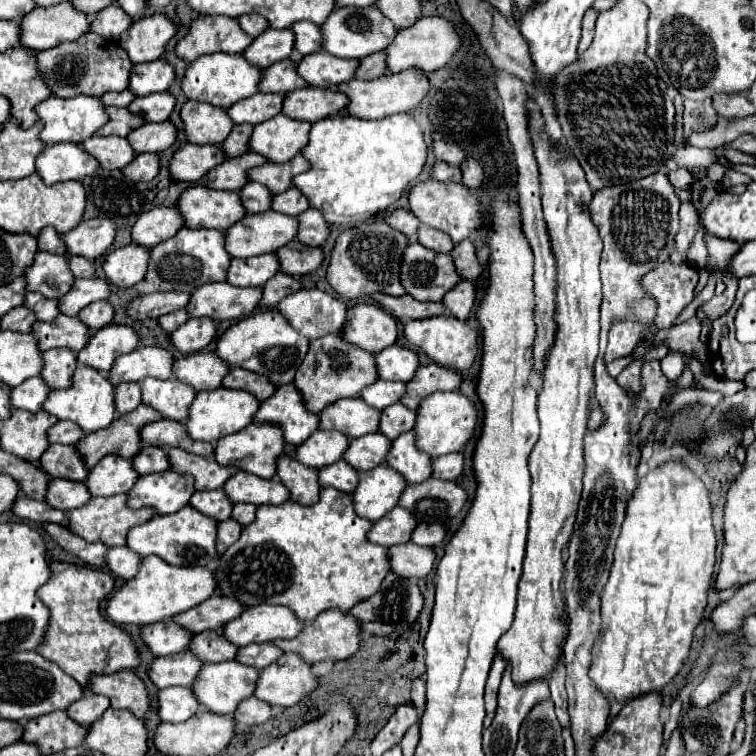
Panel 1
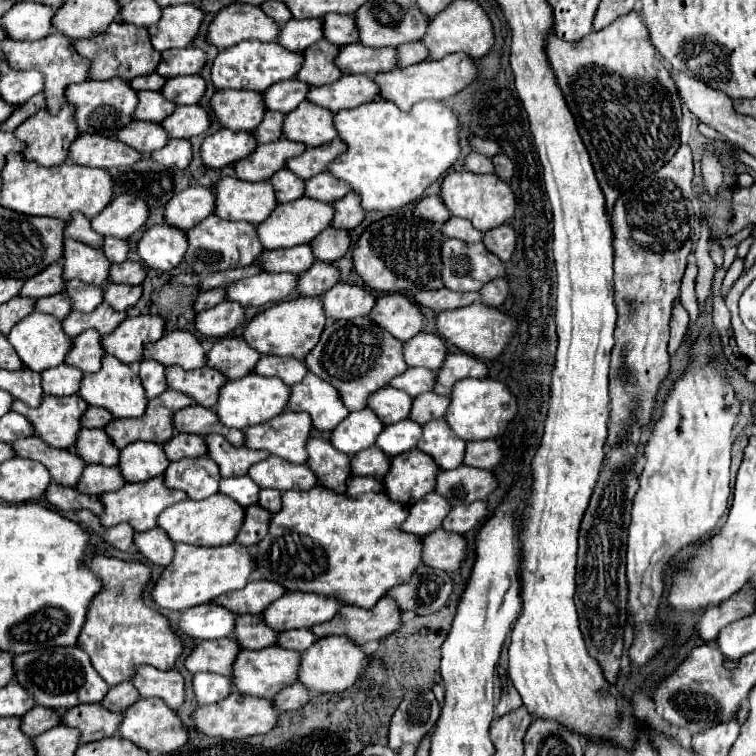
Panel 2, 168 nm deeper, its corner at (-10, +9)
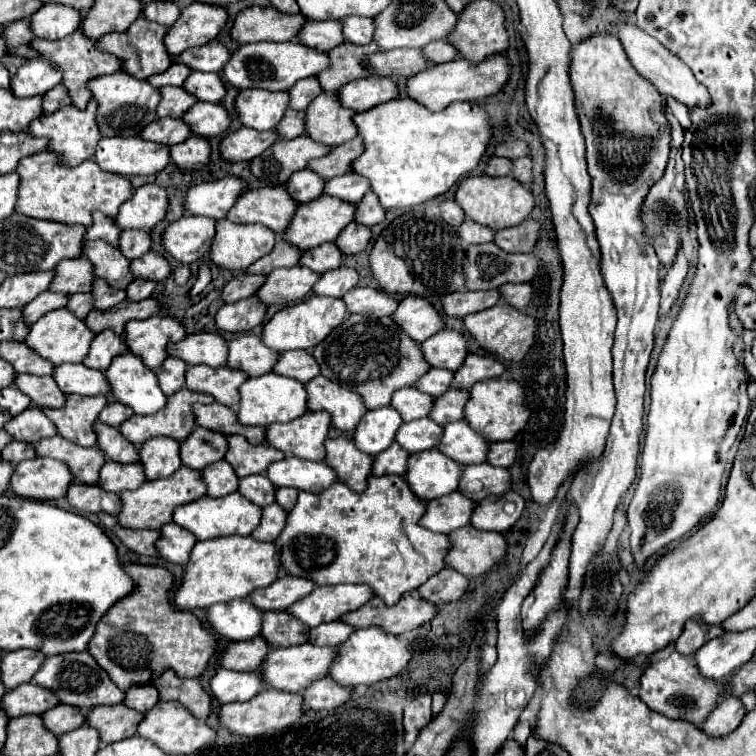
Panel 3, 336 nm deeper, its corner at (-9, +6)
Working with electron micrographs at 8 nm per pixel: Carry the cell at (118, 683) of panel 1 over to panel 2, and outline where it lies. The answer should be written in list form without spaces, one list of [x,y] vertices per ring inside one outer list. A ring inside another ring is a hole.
[[[140,666],[132,682],[138,688],[142,698],[158,696],[172,710],[180,708],[184,704],[184,700],[186,700],[184,676],[178,670],[162,672],[158,668],[154,668],[154,666]]]

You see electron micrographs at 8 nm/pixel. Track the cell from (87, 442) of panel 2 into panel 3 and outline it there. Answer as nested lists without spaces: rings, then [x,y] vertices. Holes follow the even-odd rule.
[[[95,423],[93,431],[97,435],[97,447],[107,459],[117,463],[137,463],[137,447],[131,445],[115,427]]]

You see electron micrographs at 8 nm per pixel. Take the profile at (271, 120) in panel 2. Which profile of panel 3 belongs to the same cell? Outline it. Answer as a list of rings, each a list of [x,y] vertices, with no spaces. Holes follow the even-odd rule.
[[[287,111],[283,115],[283,119],[279,121],[279,125],[275,127],[279,139],[295,139],[299,135],[303,135],[305,127],[303,127],[303,111]]]

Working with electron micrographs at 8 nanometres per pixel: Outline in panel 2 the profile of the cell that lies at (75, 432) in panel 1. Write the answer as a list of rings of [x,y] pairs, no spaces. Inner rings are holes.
[[[90,406],[86,410],[86,414],[82,416],[82,424],[86,428],[104,428],[114,416],[110,416],[110,412],[106,412],[106,408],[94,408]]]

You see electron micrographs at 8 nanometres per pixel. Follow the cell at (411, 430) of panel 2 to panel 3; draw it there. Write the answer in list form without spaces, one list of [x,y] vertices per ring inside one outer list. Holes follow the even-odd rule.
[[[425,417],[411,423],[403,423],[395,433],[395,443],[399,443],[409,453],[417,453],[417,451],[433,449],[439,437],[441,437],[441,425]]]

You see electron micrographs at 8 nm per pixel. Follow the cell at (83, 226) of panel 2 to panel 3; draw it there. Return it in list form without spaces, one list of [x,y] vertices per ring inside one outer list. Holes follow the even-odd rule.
[[[97,211],[97,213],[93,213],[93,225],[87,229],[85,239],[87,239],[87,241],[103,239],[103,241],[109,241],[111,245],[115,245],[119,233],[121,233],[121,231],[115,227],[113,219],[111,219],[111,217],[105,217],[105,215],[101,215],[101,213]]]

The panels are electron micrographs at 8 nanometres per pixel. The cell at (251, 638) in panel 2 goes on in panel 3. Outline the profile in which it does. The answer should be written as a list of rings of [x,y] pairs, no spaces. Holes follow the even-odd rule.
[[[265,611],[261,637],[269,643],[269,647],[293,647],[307,641],[307,631],[303,623],[297,623],[287,611]]]

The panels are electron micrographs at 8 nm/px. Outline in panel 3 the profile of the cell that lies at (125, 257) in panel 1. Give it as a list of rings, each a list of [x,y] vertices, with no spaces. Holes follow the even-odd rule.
[[[183,215],[165,227],[161,235],[163,249],[179,263],[193,263],[209,251],[213,239],[213,219]]]

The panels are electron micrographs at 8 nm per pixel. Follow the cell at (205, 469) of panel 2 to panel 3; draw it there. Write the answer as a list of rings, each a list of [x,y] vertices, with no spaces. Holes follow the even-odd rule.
[[[223,459],[219,463],[211,463],[201,471],[201,481],[207,487],[207,497],[223,497],[229,495],[233,491],[237,491],[239,479],[233,473],[233,469],[229,467],[229,463],[225,463]]]

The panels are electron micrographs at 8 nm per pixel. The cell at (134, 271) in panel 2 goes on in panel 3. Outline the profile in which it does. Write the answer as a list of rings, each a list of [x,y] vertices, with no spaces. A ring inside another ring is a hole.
[[[145,253],[139,259],[131,261],[131,273],[137,279],[151,279],[151,281],[163,281],[165,277],[169,277],[171,267],[169,263],[155,255],[155,253]]]

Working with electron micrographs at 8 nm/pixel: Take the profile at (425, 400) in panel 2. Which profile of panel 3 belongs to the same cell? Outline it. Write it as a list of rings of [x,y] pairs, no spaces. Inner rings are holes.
[[[449,389],[445,395],[435,399],[429,417],[435,423],[439,423],[439,425],[445,425],[445,423],[451,423],[451,421],[459,421],[459,419],[463,419],[463,407],[465,407],[467,399],[469,399],[467,391]]]

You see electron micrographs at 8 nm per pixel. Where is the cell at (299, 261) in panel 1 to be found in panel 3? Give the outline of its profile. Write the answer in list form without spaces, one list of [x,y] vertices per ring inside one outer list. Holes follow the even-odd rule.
[[[349,223],[345,227],[345,231],[341,231],[341,235],[335,239],[335,245],[339,247],[341,255],[347,257],[347,255],[363,251],[367,247],[369,239],[371,239],[369,227],[363,227],[359,223]]]

